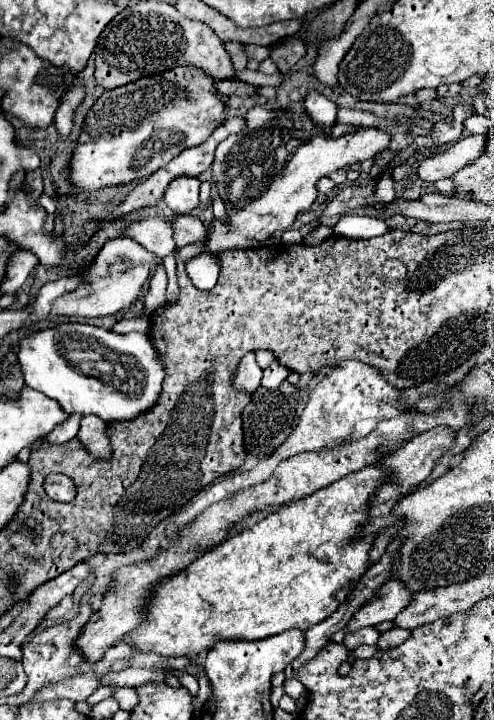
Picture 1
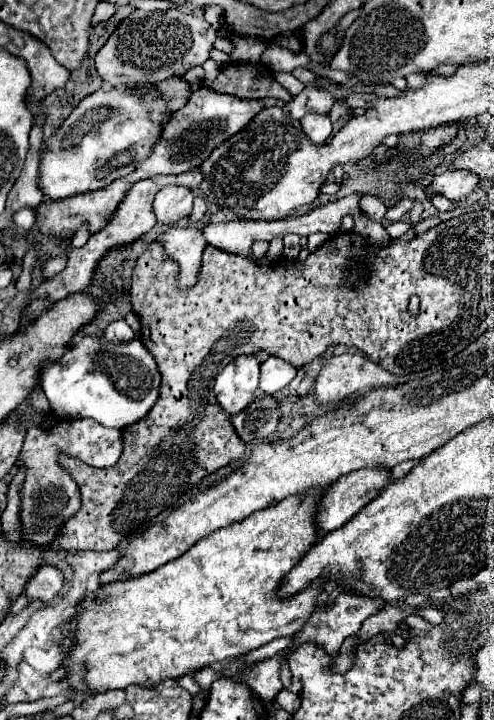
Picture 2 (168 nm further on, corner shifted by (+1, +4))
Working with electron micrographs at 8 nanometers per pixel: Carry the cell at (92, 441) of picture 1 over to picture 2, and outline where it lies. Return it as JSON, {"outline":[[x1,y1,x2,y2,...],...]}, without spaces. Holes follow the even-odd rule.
{"outline":[[60,419,48,429,30,427,18,461,26,467,26,481,22,489,20,521,26,537,32,543,46,545,56,539,58,527,70,519,80,507,80,491,74,479,58,465,57,454,66,453,96,468,112,467,122,453,122,431,100,425,94,419]]}

